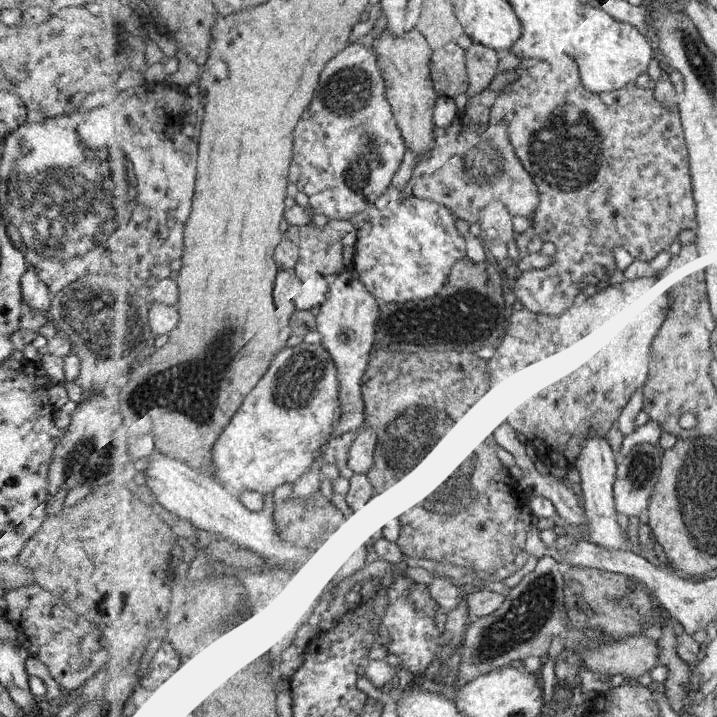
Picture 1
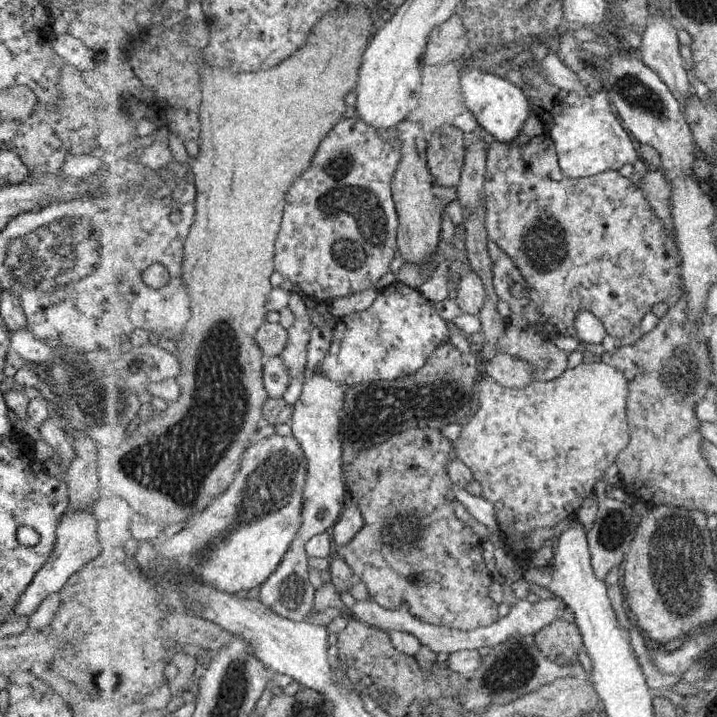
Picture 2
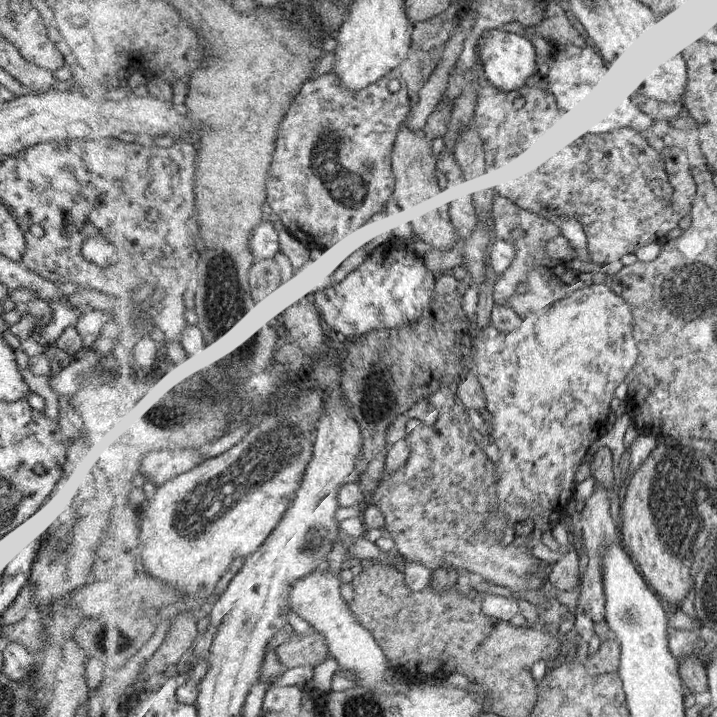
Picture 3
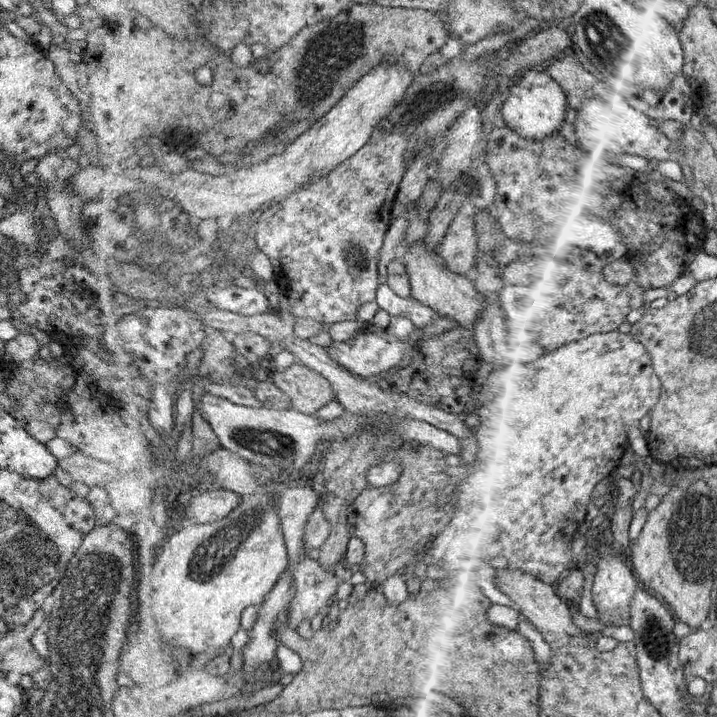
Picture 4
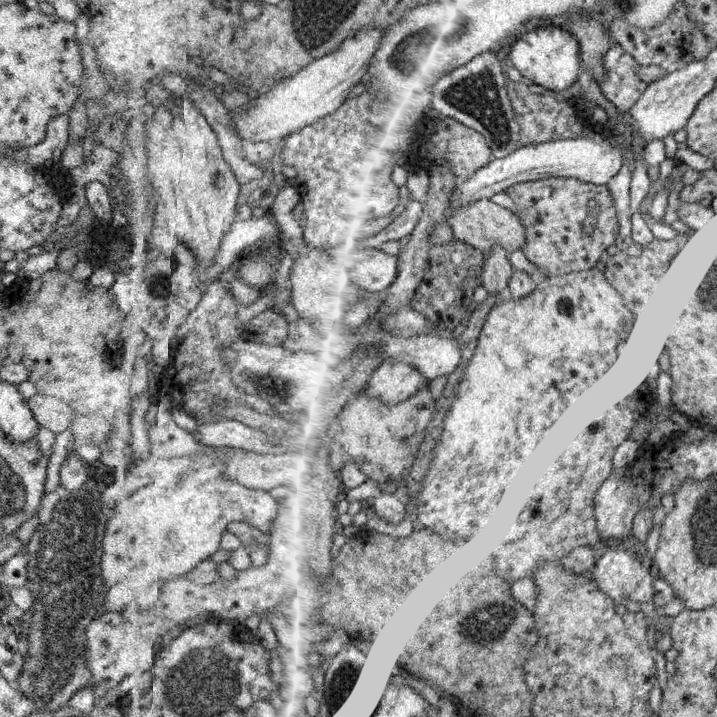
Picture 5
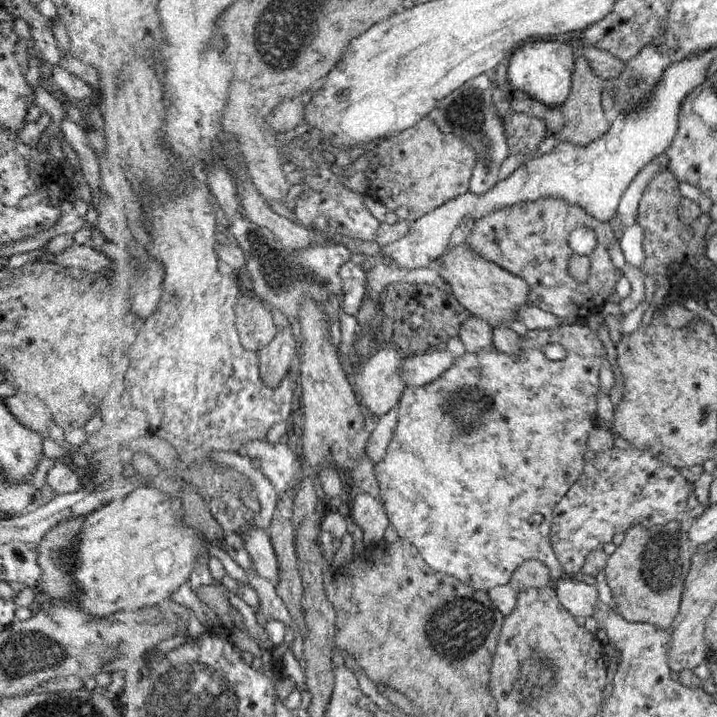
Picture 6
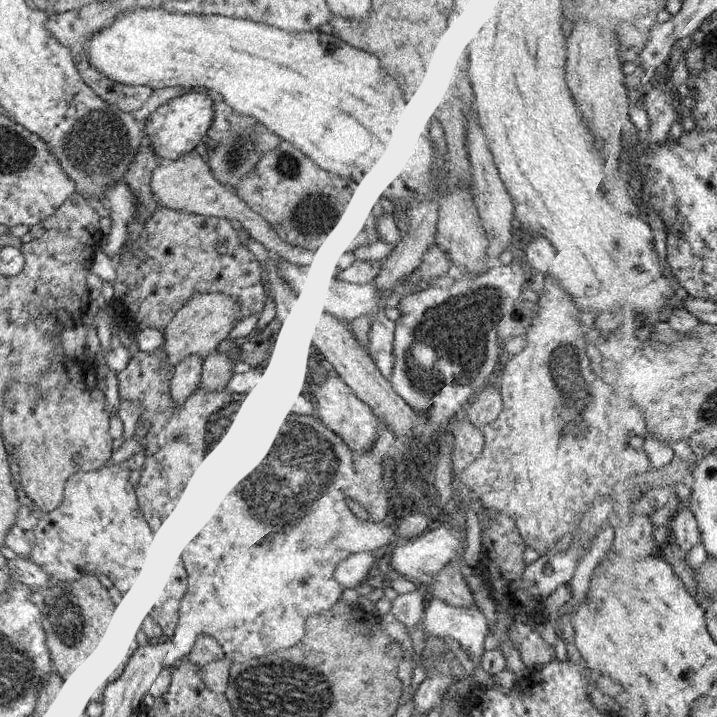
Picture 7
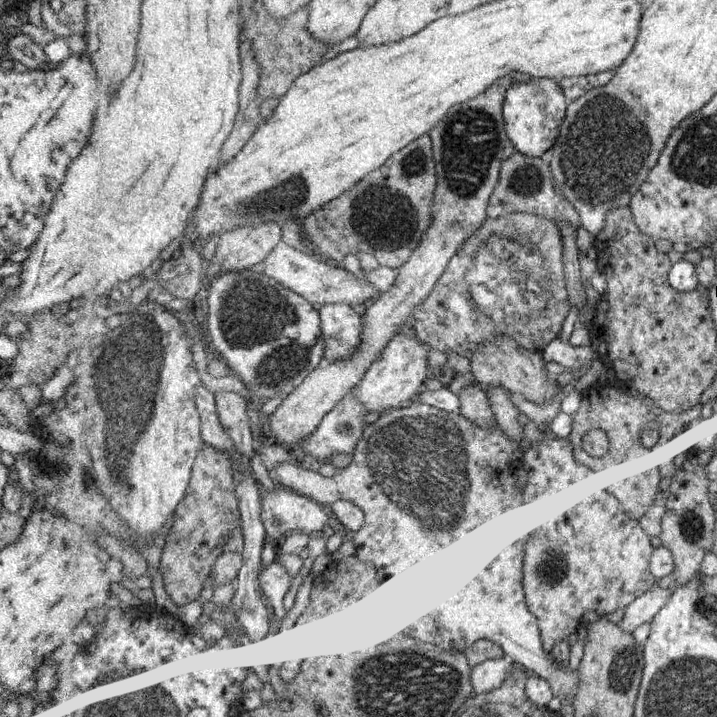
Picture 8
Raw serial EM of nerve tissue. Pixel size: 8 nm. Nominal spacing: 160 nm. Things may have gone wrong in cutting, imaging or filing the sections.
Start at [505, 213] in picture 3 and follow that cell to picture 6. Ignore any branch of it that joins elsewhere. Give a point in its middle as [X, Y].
[533, 242]

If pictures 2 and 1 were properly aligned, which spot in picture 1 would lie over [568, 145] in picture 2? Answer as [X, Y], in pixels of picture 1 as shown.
[585, 61]

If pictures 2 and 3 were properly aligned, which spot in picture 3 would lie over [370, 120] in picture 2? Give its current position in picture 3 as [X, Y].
[366, 65]

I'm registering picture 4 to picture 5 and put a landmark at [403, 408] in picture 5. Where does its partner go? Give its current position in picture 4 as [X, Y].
[406, 477]

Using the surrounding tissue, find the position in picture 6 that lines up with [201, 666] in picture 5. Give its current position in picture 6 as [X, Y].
[191, 690]

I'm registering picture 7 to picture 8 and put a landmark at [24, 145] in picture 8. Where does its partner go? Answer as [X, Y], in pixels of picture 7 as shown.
[694, 204]

